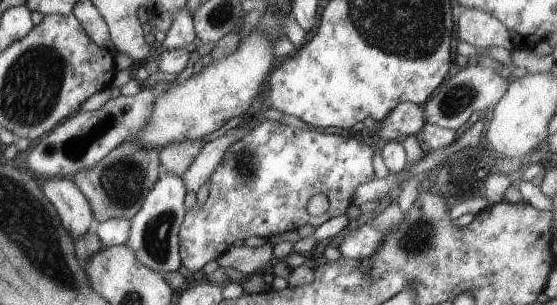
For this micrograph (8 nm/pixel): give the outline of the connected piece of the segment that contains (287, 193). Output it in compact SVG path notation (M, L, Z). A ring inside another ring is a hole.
M264 121L252 131L235 141L224 153L220 164L211 173L209 194L202 205L196 204L185 218L179 231L179 254L188 271L200 271L208 261L217 260L232 247L236 239L263 237L286 233L302 226L317 228L325 221L342 216L353 205L352 196L360 184L376 178L372 157L374 151L366 144L351 136L319 133L307 129L297 129L282 125L278 121ZM316 194L324 194L329 199L328 211L311 216L307 203Z

